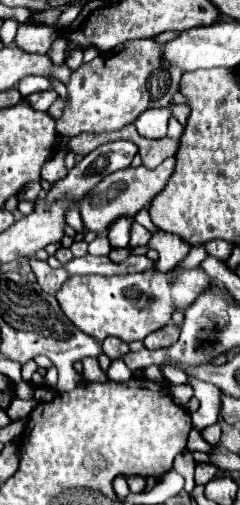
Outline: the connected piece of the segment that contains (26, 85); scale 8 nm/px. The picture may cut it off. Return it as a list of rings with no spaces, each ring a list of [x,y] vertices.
[[[24,76],[18,84],[16,84],[16,90],[22,94],[22,96],[30,96],[34,92],[42,92],[42,90],[52,90],[52,84],[48,78],[44,76]]]

